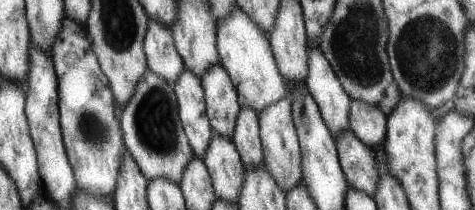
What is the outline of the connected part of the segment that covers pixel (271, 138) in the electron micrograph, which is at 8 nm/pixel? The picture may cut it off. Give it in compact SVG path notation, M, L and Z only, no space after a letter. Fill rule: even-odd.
M282 97L275 103L265 106L265 109L261 110L257 116L262 162L281 188L281 191L285 192L301 181L302 176L300 151L296 131L292 124L289 98Z

